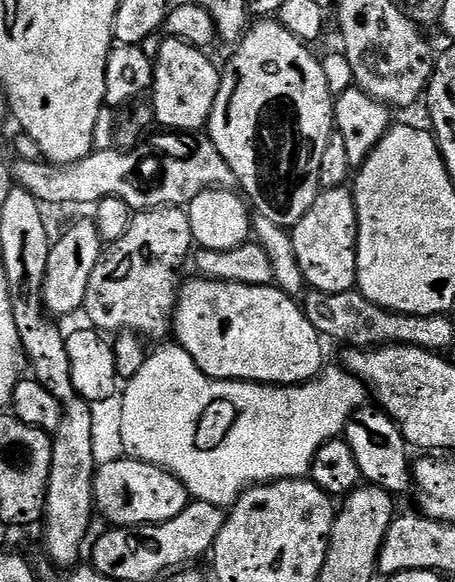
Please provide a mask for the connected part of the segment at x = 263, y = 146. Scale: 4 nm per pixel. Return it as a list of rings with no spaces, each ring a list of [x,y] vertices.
[[[264,18],[253,23],[245,32],[243,40],[235,45],[233,52],[236,53],[233,54],[232,61],[226,66],[223,65],[218,94],[214,98],[214,106],[210,110],[206,129],[208,139],[214,142],[218,154],[222,154],[222,158],[226,158],[226,166],[230,166],[239,191],[246,197],[247,203],[254,209],[255,215],[270,218],[270,222],[274,222],[274,226],[289,230],[302,219],[306,210],[310,210],[310,206],[314,206],[317,196],[322,191],[318,182],[318,165],[322,162],[322,153],[326,151],[326,142],[330,142],[330,134],[334,130],[334,92],[328,89],[328,76],[324,73],[323,66],[316,61],[315,54],[308,48],[311,47],[305,41],[294,38],[294,34],[290,34],[290,30],[286,30],[286,26],[282,26],[279,19]]]

